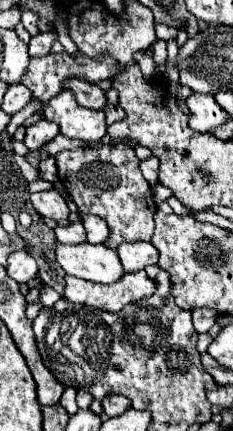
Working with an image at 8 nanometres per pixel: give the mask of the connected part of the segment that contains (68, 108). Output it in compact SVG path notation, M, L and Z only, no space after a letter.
M67 91L51 97L43 109L45 119L55 121L61 133L69 139L81 139L85 143L97 143L107 133L105 113L81 107Z

